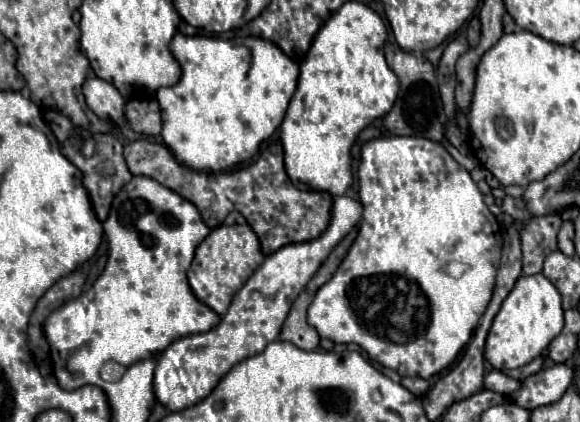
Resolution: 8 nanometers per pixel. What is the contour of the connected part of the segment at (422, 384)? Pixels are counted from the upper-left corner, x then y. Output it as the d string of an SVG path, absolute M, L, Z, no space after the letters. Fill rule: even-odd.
M403 377L401 379L401 385L405 387L405 389L409 389L411 393L415 393L415 395L425 395L427 393L427 389L429 389L429 383L425 381L425 379L421 379L421 377Z

